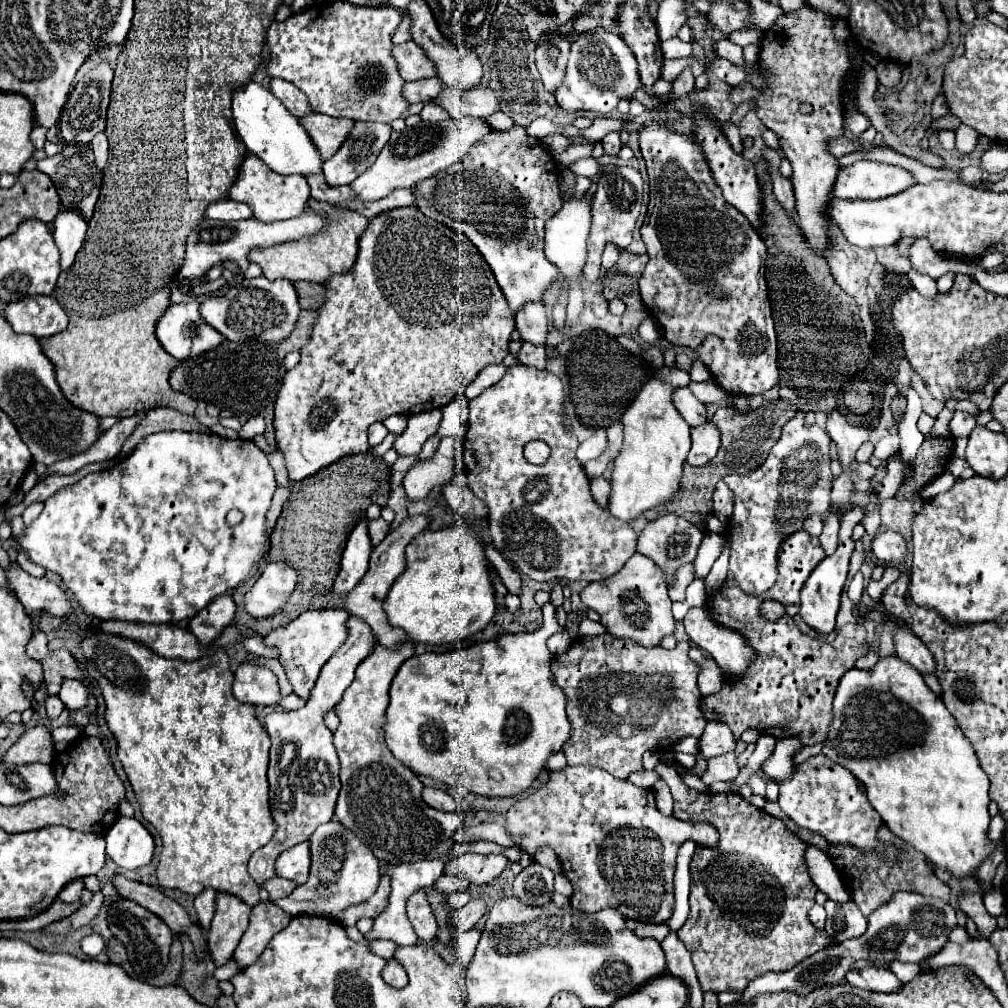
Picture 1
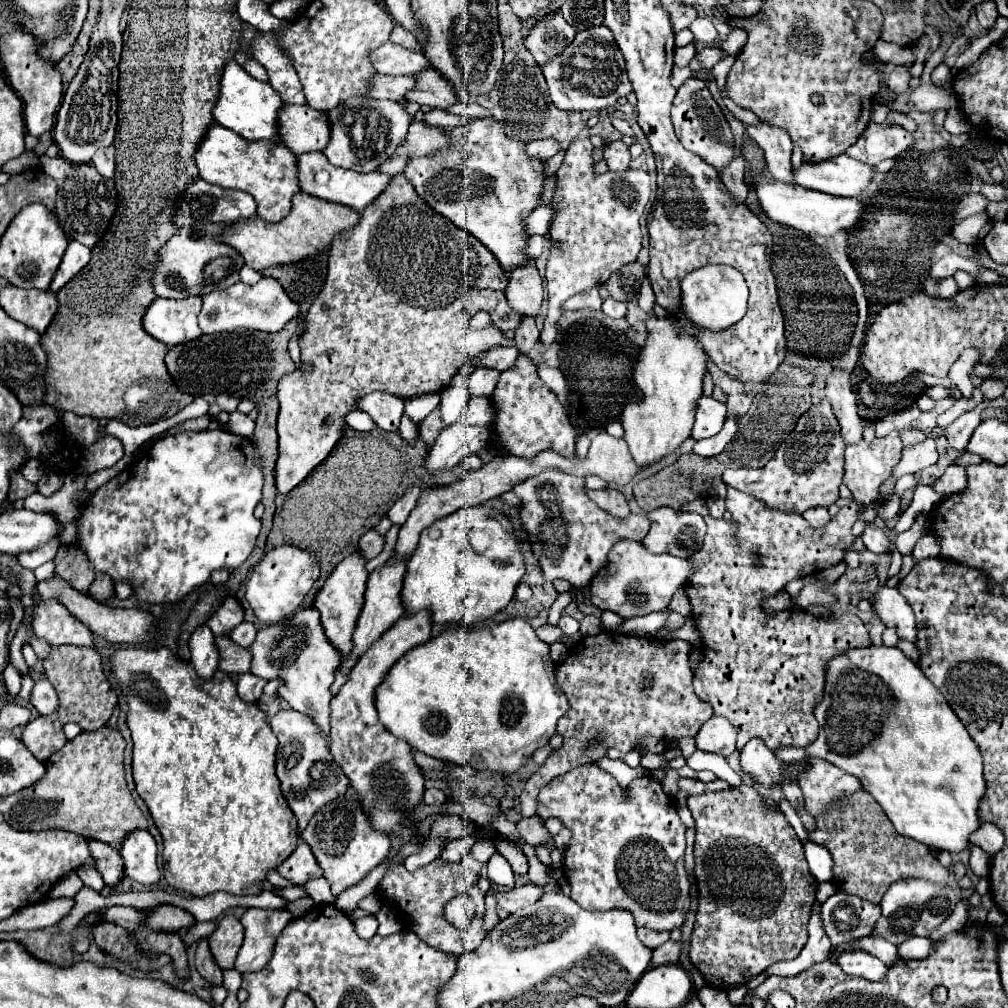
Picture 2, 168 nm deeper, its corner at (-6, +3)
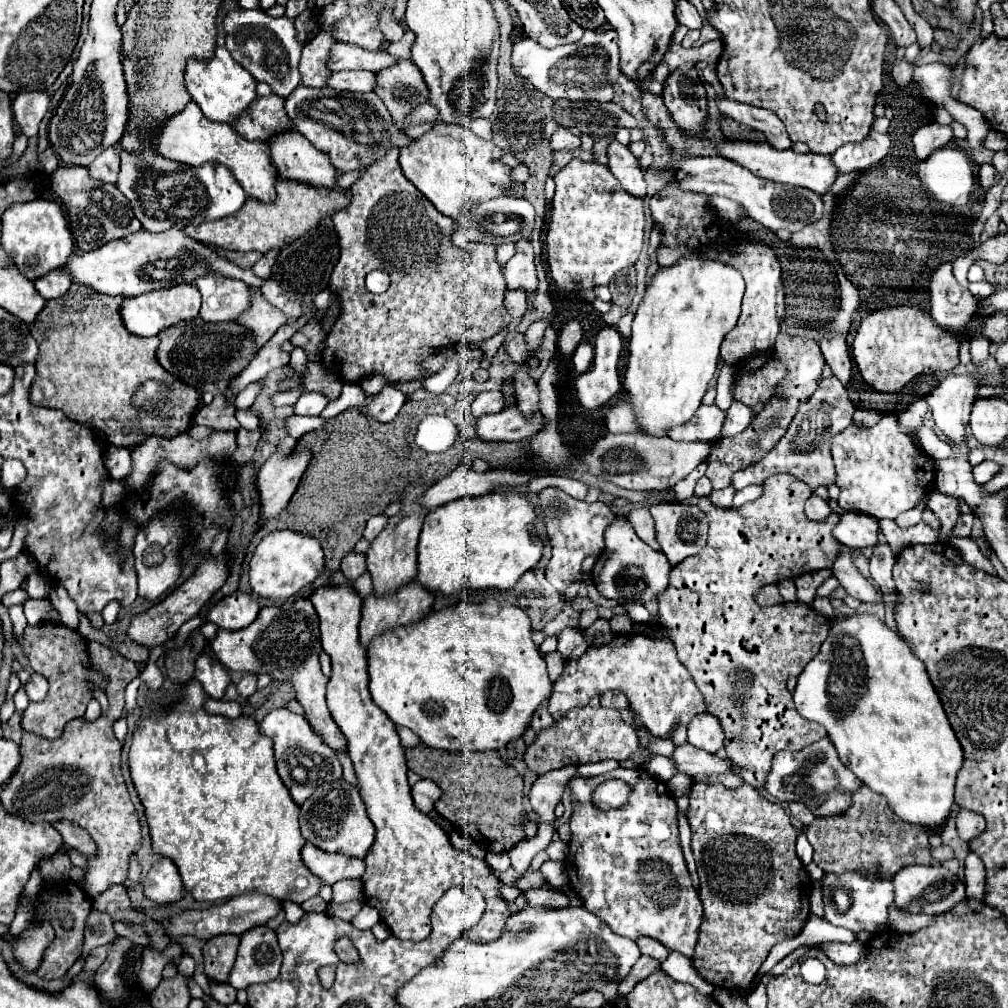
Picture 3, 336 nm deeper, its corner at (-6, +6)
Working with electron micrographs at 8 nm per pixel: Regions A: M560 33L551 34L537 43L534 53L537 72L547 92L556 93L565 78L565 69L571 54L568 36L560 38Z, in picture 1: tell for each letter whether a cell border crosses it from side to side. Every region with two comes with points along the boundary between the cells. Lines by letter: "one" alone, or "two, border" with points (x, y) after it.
A: one

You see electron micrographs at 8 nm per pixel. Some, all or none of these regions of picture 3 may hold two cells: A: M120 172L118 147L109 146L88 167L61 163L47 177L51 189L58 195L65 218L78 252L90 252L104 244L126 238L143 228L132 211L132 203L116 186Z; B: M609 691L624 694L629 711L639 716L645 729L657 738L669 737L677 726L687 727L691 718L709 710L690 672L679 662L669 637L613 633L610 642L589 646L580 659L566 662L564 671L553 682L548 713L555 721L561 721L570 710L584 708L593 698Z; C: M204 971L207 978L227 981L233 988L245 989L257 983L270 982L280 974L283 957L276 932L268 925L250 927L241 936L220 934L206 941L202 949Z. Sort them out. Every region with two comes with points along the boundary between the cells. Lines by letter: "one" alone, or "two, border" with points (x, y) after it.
A: two, border (87, 167), (87, 170), (95, 179), (114, 183)
B: one
C: two, border (241, 936), (236, 950), (236, 957), (227, 980)

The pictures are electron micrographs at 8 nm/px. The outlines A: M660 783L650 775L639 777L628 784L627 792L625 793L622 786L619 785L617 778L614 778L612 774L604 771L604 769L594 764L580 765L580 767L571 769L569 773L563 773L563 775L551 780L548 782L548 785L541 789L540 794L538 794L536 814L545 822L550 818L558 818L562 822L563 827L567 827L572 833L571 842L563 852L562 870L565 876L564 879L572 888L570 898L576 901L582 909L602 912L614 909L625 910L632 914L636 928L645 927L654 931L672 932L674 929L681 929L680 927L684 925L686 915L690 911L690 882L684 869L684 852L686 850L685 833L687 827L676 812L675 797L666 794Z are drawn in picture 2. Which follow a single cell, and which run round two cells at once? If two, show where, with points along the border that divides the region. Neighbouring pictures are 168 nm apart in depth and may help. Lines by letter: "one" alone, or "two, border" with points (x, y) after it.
A: one

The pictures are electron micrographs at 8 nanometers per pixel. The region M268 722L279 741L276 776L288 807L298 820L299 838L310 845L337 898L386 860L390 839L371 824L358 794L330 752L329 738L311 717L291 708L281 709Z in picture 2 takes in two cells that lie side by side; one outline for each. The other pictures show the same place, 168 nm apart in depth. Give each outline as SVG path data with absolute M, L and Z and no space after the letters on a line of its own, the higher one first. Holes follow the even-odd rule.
M291 708L281 709L268 722L279 741L276 752L276 776L288 807L298 820L298 830L301 831L306 828L314 813L346 793L350 780L334 760L330 752L329 738L322 733L319 725L311 717Z
M349 786L344 795L336 797L314 813L306 828L299 832L299 838L310 845L335 898L356 885L374 867L382 864L389 856L391 845L388 834L379 832L371 824L370 817L367 817L367 811L363 810L352 786Z

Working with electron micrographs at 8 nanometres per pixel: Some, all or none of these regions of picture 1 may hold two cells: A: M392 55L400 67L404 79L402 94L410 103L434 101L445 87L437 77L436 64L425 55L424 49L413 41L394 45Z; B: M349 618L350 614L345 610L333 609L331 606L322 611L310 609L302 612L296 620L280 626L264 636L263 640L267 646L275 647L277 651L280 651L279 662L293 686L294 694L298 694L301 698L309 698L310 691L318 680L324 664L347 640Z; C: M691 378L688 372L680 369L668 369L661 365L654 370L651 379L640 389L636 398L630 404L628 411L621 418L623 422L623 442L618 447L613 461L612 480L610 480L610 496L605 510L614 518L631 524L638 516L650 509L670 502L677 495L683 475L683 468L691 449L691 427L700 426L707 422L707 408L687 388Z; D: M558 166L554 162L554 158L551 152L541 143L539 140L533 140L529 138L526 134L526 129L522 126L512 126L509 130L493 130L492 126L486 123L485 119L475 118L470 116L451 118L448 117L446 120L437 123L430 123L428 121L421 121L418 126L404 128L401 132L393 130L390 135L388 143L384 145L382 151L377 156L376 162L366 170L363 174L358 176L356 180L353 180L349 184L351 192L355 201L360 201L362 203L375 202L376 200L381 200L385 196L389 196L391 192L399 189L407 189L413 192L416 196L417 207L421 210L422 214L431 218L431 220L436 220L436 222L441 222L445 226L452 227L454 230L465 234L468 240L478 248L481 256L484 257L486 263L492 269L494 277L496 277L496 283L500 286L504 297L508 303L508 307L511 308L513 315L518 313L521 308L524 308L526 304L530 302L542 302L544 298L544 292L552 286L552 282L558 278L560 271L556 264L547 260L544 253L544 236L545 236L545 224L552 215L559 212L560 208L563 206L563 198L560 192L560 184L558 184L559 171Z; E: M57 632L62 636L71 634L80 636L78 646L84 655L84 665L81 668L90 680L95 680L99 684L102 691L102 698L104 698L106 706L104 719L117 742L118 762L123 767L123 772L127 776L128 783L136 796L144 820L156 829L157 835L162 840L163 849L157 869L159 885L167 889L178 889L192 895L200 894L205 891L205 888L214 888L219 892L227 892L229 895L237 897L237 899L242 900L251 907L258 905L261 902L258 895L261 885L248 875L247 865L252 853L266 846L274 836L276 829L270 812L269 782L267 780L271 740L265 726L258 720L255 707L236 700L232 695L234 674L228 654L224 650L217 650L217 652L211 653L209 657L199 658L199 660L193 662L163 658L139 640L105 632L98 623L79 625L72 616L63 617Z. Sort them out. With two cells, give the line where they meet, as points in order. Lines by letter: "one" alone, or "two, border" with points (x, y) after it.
A: two, border (436, 76), (420, 79), (405, 82)
B: one
C: two, border (686, 387), (677, 387), (670, 396), (679, 415), (691, 426)
D: two, border (493, 130), (461, 159), (420, 181), (411, 190)
E: one

